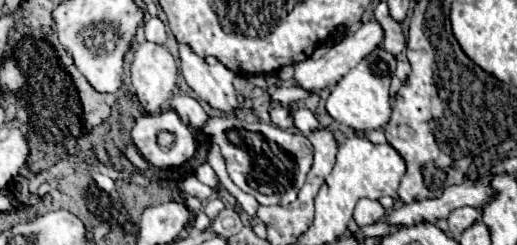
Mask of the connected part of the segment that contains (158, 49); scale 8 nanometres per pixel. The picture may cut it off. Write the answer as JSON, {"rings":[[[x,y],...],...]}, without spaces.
{"rings":[[[152,42],[140,44],[132,62],[132,86],[136,90],[142,108],[148,114],[160,114],[162,104],[172,98],[172,92],[176,88],[176,60],[172,58],[172,54],[164,46]]]}

